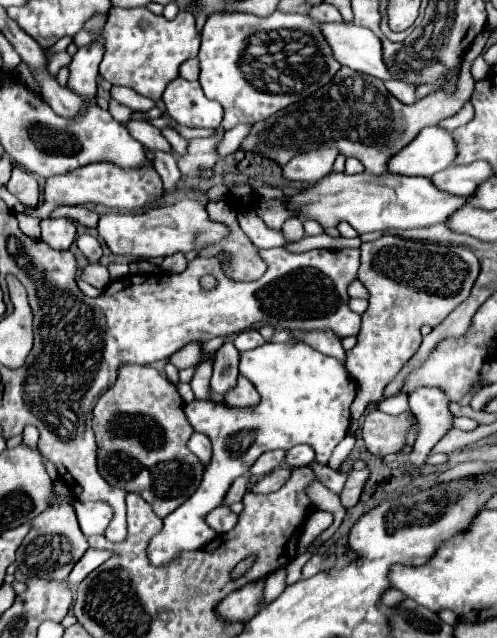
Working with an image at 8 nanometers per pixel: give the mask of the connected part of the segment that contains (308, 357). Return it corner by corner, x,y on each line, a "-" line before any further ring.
267,342
267,344
263,344
263,346
255,348
255,350
239,354
239,374
247,376
247,380
261,394
259,408
237,410
237,408
231,408
231,406
221,404
221,402
201,402
201,400
196,399
185,406
185,414
187,414
189,422
193,424
193,428
211,438
213,456
209,460
209,466
205,468
203,482
197,488
197,492
183,506
179,506
175,512
171,512
167,518
163,518
161,532
151,538
149,548
147,548
147,556
149,556
149,562
153,566
165,566
171,560
177,560
181,552
199,550
201,546
205,546
207,542
211,542
217,536
217,532
205,524
205,516
213,508
223,506
225,494
231,488
231,484
239,476
249,474
249,468
253,466
253,462
263,452
277,450
277,448
289,450
289,448
293,448
297,444
309,444
317,454
315,460
319,464
327,464
329,458
331,458
331,452
335,450
335,446
347,434
347,428
349,428
349,422
351,422
349,406
351,406
353,398
355,398
355,382
351,382
351,376
349,376
347,368
339,360
335,360
331,356
325,356
325,354
313,350
311,346
303,344
303,342
299,342
299,344
273,344
273,342

